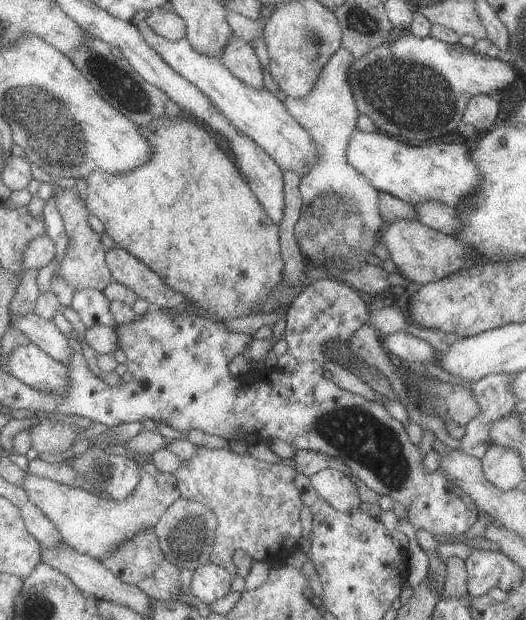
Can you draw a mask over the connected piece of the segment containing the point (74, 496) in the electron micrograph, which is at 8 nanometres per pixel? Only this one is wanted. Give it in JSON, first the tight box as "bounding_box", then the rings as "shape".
{"bounding_box":[24,455,180,561],"shape":[[[151,455],[147,456],[147,460],[139,462],[138,466],[141,476],[139,486],[135,494],[123,501],[110,496],[99,496],[95,492],[37,476],[30,471],[24,488],[28,490],[33,502],[57,524],[68,546],[103,561],[107,560],[107,556],[113,556],[113,552],[121,548],[125,540],[132,540],[137,532],[154,528],[167,508],[180,498],[179,482],[174,474],[157,470]]]}

